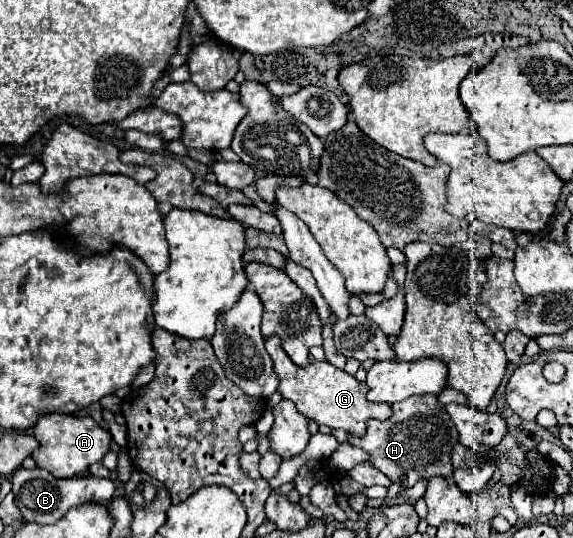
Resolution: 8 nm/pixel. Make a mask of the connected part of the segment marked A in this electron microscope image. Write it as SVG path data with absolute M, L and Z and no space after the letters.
M46 414L34 426L34 436L40 442L40 448L32 454L32 458L40 468L46 468L56 478L74 478L86 472L110 452L112 444L110 432L96 424L90 416L76 418L70 414Z

